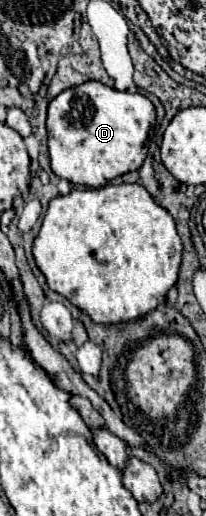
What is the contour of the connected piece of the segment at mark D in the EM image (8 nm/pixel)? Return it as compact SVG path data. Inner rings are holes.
M96 80L64 90L48 104L52 172L70 184L98 188L116 176L138 170L146 158L144 144L154 120L156 110L142 94L118 92Z

